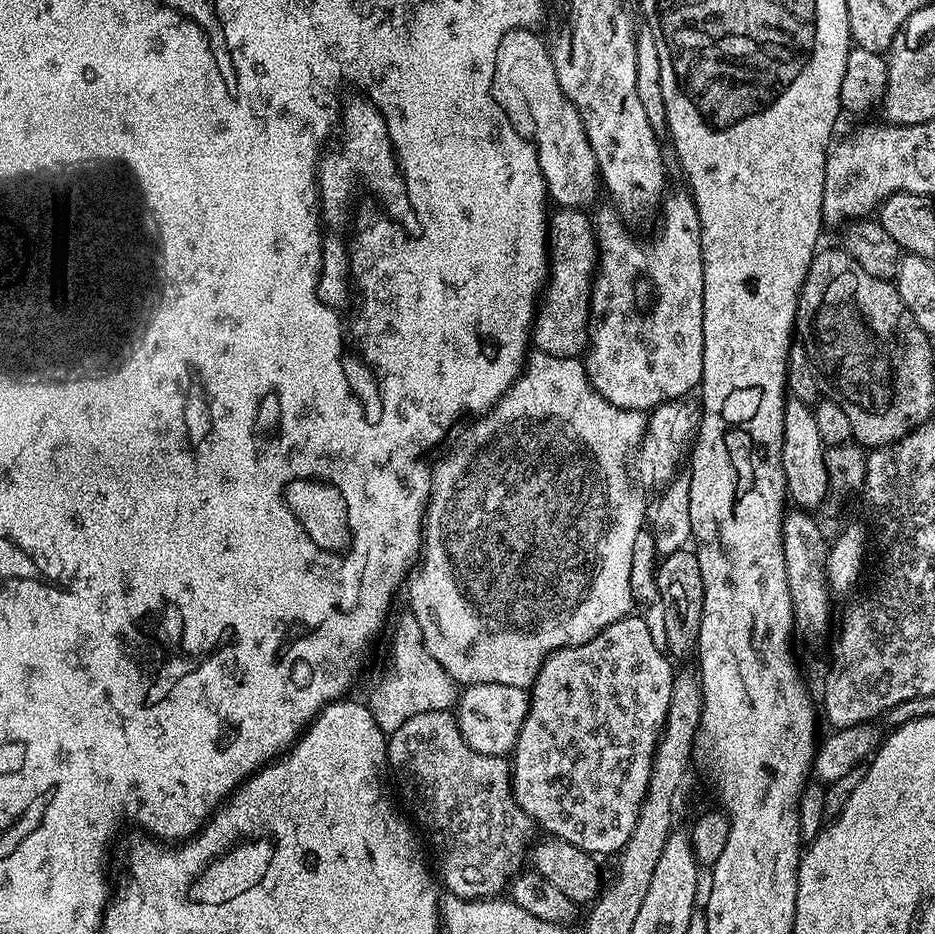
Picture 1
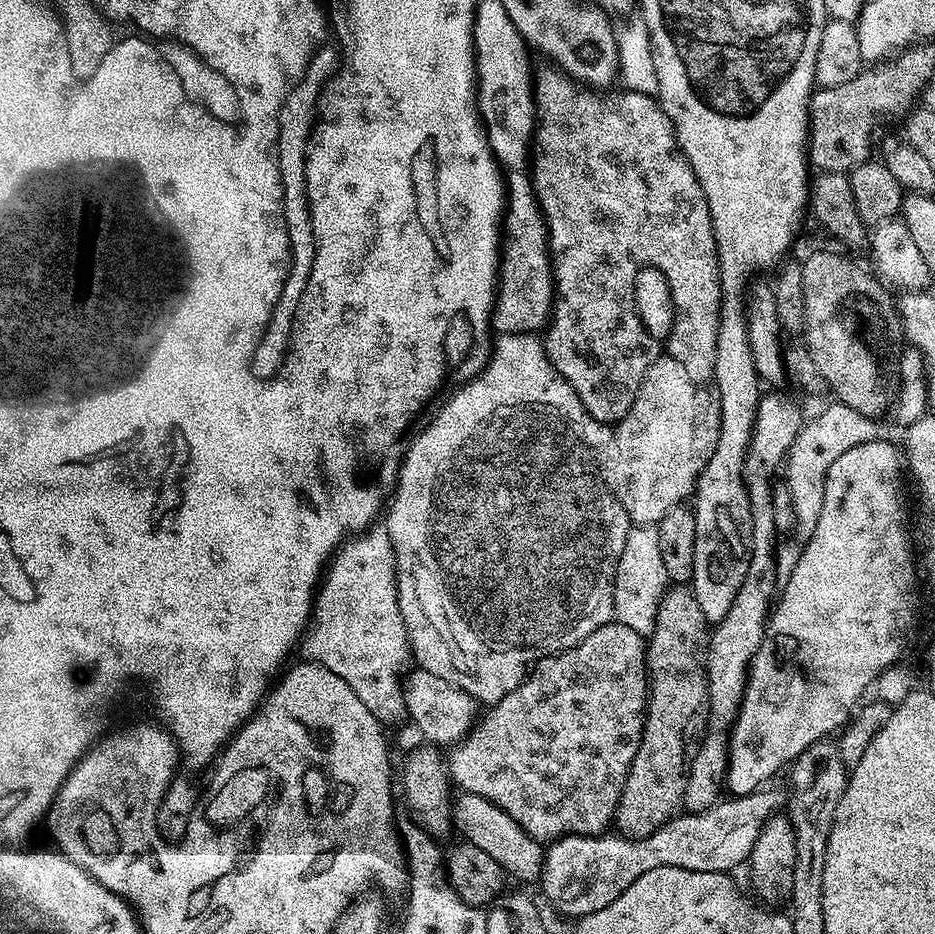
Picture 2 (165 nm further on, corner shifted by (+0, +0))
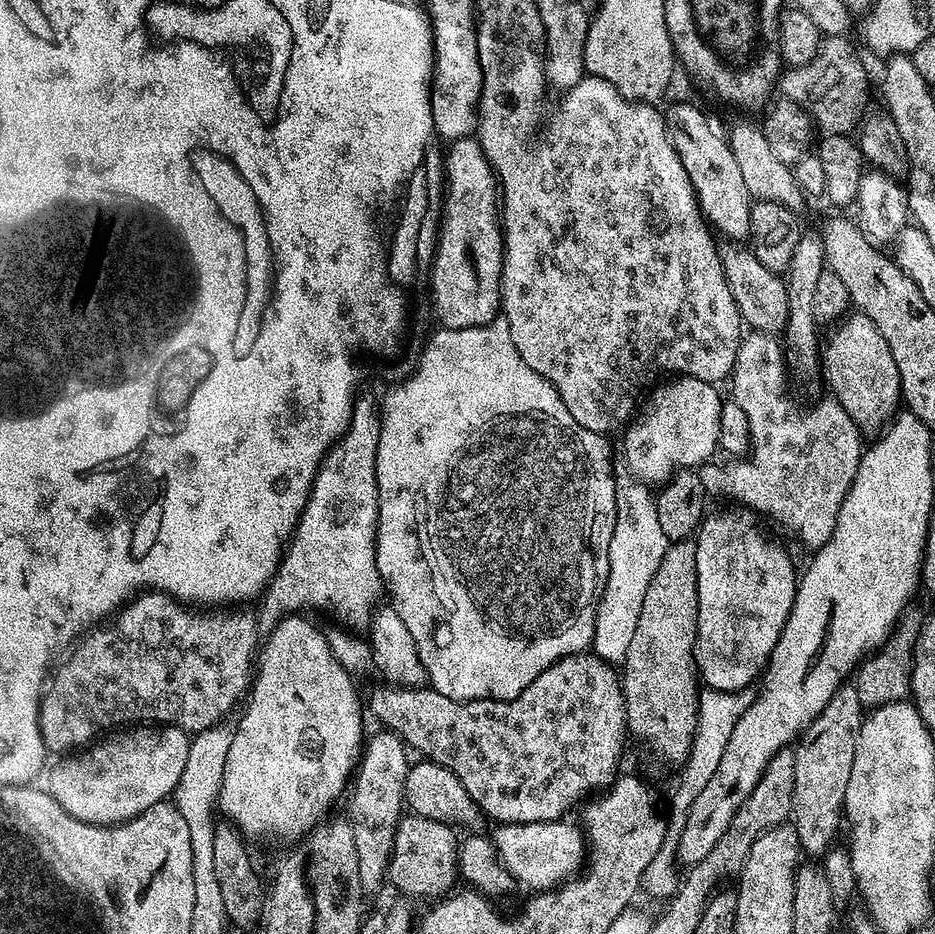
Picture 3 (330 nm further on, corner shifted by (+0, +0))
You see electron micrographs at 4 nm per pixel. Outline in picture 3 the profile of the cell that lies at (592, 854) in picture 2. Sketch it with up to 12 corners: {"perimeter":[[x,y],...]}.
{"perimeter":[[551,820],[502,824],[499,863],[528,890],[581,867],[585,833]]}

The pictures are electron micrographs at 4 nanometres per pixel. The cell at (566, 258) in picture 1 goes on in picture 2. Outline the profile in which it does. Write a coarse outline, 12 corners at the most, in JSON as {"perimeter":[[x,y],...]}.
{"perimeter":[[506,176],[497,333],[539,333],[554,303],[532,177]]}

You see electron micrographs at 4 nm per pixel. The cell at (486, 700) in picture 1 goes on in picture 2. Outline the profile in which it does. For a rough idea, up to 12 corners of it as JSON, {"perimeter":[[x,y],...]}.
{"perimeter":[[422,667],[403,677],[407,719],[432,746],[472,731],[478,702]]}

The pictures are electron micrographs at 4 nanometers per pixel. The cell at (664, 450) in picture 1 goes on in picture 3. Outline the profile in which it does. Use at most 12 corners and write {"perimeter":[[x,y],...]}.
{"perimeter":[[660,385],[624,436],[629,473],[667,483],[717,451],[722,396]]}

